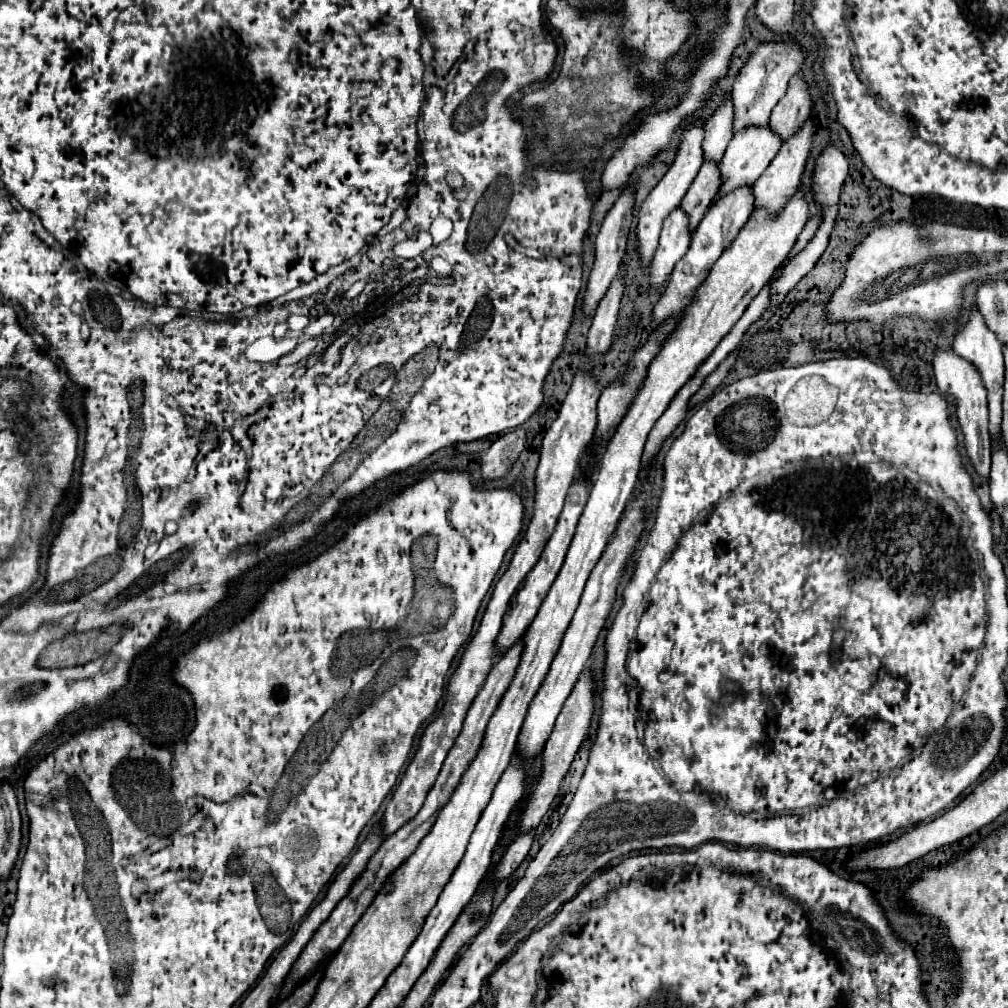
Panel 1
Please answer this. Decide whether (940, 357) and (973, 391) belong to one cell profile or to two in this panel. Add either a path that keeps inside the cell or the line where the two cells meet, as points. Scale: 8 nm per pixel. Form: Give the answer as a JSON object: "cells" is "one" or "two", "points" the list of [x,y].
{"cells":"one","points":[[970,394]]}

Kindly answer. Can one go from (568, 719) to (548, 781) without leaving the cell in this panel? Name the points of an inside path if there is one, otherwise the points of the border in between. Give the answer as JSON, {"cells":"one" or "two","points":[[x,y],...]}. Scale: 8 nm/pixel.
{"cells":"one","points":[[568,747],[559,762]]}

